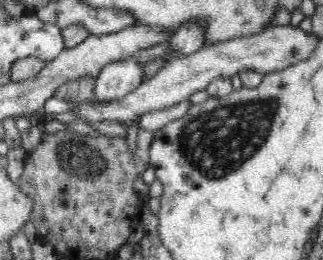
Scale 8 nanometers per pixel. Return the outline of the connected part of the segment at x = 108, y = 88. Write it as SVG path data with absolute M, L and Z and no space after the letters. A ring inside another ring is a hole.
M133 57L107 64L95 78L94 96L90 102L101 104L121 100L146 81L143 67Z

